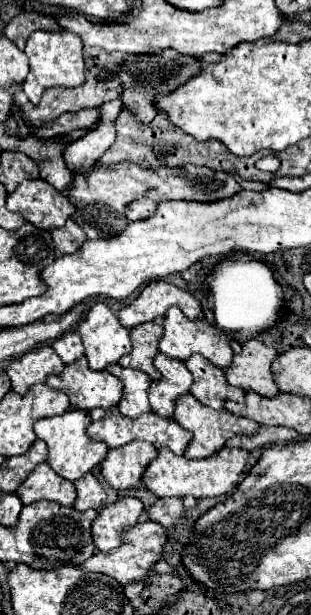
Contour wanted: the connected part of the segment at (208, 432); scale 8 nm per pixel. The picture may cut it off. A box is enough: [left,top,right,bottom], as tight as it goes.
[174,393,250,459]

